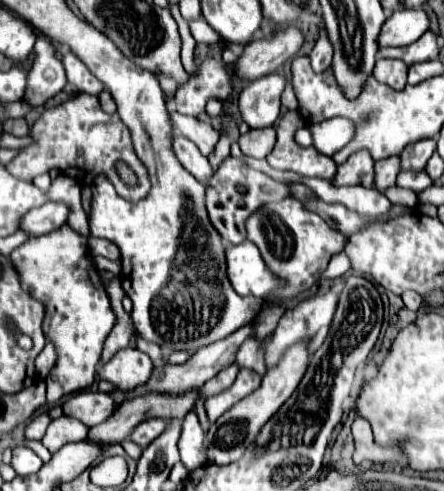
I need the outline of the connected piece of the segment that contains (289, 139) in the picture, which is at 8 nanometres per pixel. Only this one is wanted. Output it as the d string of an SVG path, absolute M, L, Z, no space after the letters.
M288 110L278 120L278 140L274 150L266 156L268 164L278 170L292 170L300 176L316 176L332 180L336 174L336 164L330 156L320 154L314 146L302 148L294 142L294 132L304 126L304 118L298 110Z

